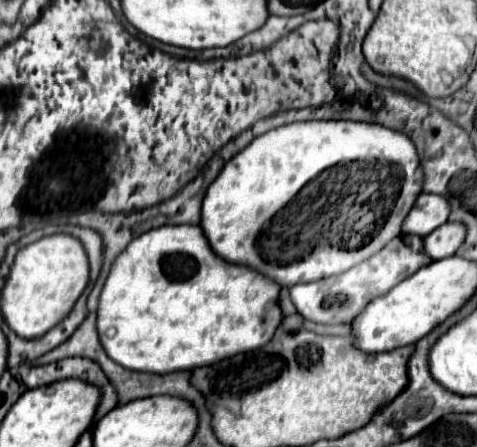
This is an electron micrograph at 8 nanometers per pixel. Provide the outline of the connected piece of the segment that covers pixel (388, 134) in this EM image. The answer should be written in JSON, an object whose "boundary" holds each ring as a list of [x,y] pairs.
{"boundary":[[[356,121],[288,123],[256,137],[246,149],[234,155],[210,183],[202,201],[200,227],[212,251],[224,261],[246,267],[254,265],[254,237],[258,237],[258,229],[262,229],[262,225],[270,221],[270,217],[274,217],[282,205],[296,197],[296,191],[302,189],[302,185],[320,175],[322,169],[328,169],[330,165],[342,165],[342,161],[382,161],[382,165],[390,165],[390,181],[398,179],[398,187],[390,185],[390,189],[394,189],[394,205],[390,205],[390,217],[384,221],[386,225],[382,223],[380,233],[374,233],[374,237],[370,237],[370,241],[366,241],[366,245],[356,251],[318,245],[318,249],[314,249],[306,261],[294,261],[290,269],[278,269],[278,285],[292,287],[296,283],[310,283],[330,275],[340,275],[342,271],[348,271],[350,267],[374,255],[384,243],[400,235],[402,221],[422,191],[424,175],[416,147],[404,133],[382,125]]]}

